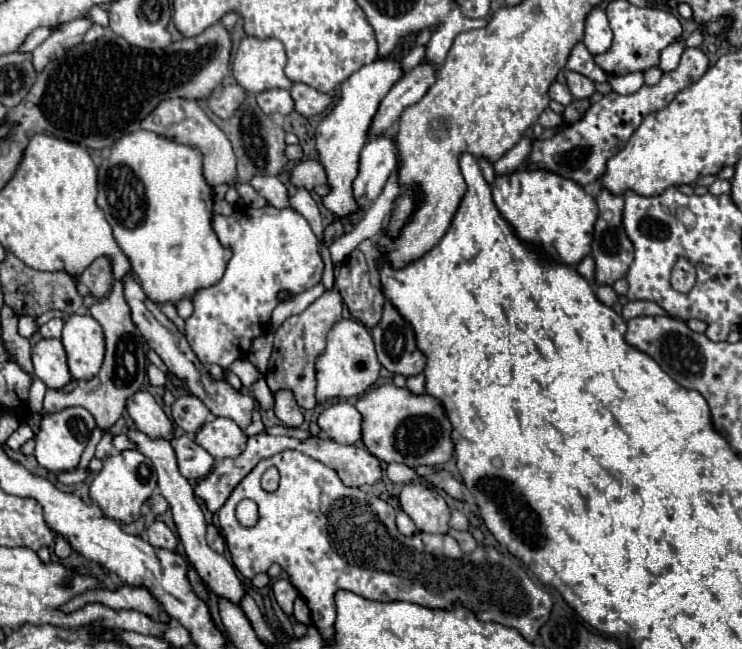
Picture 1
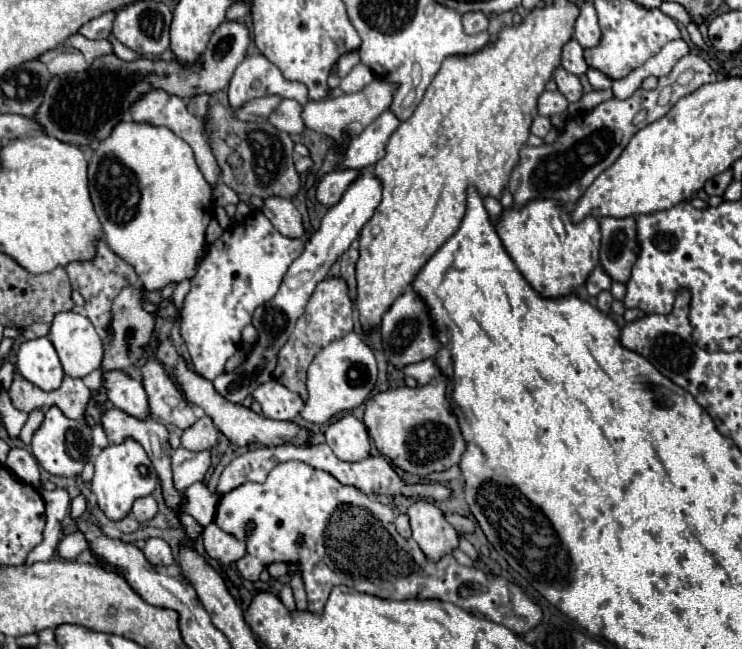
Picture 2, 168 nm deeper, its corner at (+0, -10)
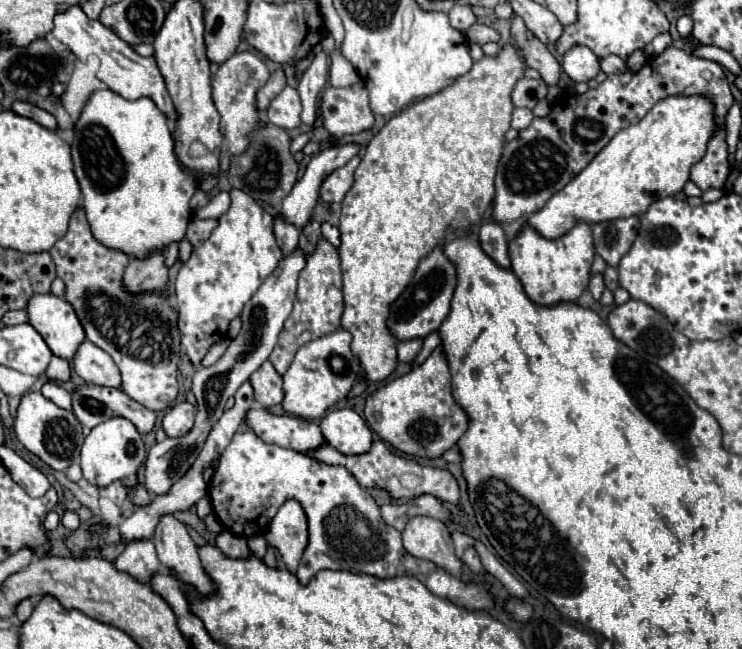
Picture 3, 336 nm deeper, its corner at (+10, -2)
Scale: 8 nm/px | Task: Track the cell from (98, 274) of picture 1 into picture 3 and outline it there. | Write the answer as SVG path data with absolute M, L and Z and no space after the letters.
M78 207L70 217L68 233L54 243L48 251L56 265L58 277L66 283L66 301L74 307L80 325L84 327L86 339L104 349L120 369L122 385L120 389L134 401L142 403L152 411L168 409L170 403L178 395L178 361L180 361L180 331L178 331L178 315L176 309L168 303L162 291L146 291L146 293L130 293L124 289L122 275L130 261L130 255L104 247L100 241L94 239L90 225L86 221L84 209Z

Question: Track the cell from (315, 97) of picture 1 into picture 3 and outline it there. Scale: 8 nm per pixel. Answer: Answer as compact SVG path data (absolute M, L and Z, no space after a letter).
M364 83L344 89L328 87L322 93L322 115L324 127L336 139L374 127L374 113L368 107L368 91Z

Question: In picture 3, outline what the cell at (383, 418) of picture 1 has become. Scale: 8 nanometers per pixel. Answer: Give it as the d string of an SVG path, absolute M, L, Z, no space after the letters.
M438 345L422 365L372 393L366 399L364 415L368 427L384 441L416 457L440 457L464 435L470 419L452 397L452 379L442 345Z

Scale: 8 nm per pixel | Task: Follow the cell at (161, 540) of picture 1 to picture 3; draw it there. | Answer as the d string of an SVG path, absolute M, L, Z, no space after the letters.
M152 541L128 543L126 549L120 553L120 557L114 561L114 567L118 571L132 575L138 583L146 583L146 585L150 585L152 577L160 573L160 561L156 557L156 549L152 547Z

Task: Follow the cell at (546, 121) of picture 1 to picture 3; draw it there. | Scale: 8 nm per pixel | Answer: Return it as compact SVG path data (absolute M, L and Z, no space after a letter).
M514 109L514 113L512 113L512 127L516 131L522 131L524 127L528 127L532 123L532 119L534 119L534 115L532 115L530 109Z

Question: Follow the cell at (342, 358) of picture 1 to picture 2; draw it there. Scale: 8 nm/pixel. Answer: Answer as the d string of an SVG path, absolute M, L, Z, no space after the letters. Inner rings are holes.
M348 333L342 339L332 341L328 347L320 349L314 357L314 361L308 367L308 377L306 377L306 387L308 387L308 403L302 409L302 417L310 423L326 423L330 417L342 411L350 411L358 405L362 405L370 391L376 385L378 377L378 367L372 349L366 345L366 341L358 333ZM358 369L360 377L356 381L348 379L348 371Z

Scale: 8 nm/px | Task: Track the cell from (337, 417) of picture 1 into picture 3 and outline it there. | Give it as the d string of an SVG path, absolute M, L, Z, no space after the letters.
M352 409L330 411L320 429L328 445L344 455L362 455L372 447L372 431L366 421Z

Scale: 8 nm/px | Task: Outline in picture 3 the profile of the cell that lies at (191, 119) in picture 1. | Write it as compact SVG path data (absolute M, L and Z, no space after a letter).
M72 5L64 11L58 11L54 15L54 27L50 31L58 41L70 47L70 51L80 59L88 61L90 55L96 55L100 59L100 69L98 69L98 79L108 85L114 93L126 97L126 99L138 99L138 97L150 97L156 107L168 115L172 121L176 121L176 111L170 101L170 95L166 91L162 73L154 61L154 57L142 57L128 43L124 43L114 31L108 31L100 21L88 19L88 15L82 11L80 5Z

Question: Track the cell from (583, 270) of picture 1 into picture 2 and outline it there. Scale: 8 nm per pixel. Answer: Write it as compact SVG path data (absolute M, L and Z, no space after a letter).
M596 267L594 271L592 271L592 275L588 277L588 281L586 281L586 291L588 291L588 295L598 295L600 291L608 291L610 289L610 285L612 285L612 279L604 273L604 269L602 267Z

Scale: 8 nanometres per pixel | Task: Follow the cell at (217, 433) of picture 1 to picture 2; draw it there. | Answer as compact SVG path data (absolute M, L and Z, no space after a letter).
M206 415L182 433L182 447L188 451L204 451L212 449L214 445L218 445L218 429Z

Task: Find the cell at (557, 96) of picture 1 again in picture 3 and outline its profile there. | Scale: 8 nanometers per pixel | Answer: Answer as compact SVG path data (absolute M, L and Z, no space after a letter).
M522 77L518 79L514 91L512 91L512 103L514 107L528 107L532 109L540 99L546 97L546 83L542 79L528 79Z

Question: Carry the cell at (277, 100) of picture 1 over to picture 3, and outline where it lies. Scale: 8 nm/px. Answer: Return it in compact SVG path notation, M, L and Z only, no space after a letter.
M284 87L280 95L276 95L268 107L268 121L282 129L294 129L300 125L302 103L298 91L294 87Z

